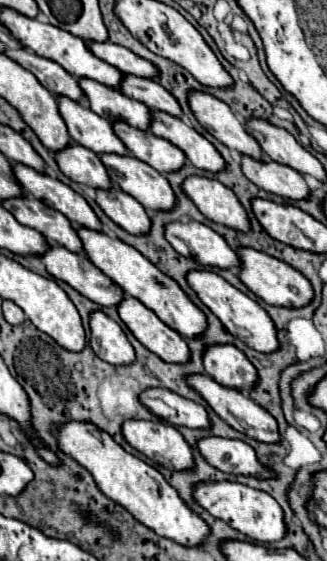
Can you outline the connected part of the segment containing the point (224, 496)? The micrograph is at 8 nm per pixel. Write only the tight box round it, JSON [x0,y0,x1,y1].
[193,480,285,542]

